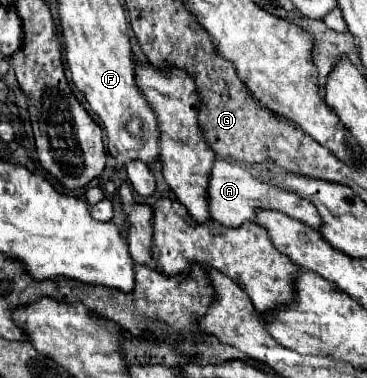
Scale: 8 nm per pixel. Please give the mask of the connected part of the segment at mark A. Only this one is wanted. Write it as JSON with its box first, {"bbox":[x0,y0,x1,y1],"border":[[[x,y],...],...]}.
{"bbox":[207,159,321,229],"border":[[[217,159],[213,163],[211,175],[209,175],[209,187],[207,187],[207,205],[209,205],[209,215],[211,221],[217,221],[225,227],[239,227],[245,221],[255,221],[255,209],[275,209],[281,211],[293,219],[299,219],[307,225],[311,225],[313,229],[317,229],[317,225],[321,225],[317,209],[313,203],[299,199],[293,193],[287,193],[275,185],[263,183],[261,179],[253,177],[249,171],[245,171],[239,165],[233,165],[229,161]]]}

